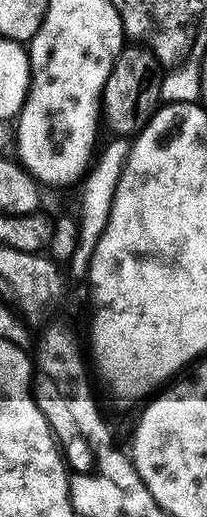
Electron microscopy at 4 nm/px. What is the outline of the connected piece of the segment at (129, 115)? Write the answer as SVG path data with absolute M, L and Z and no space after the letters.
M140 43L124 44L109 71L109 79L103 85L101 98L102 120L112 129L111 133L115 137L130 138L138 134L139 130L146 125L148 119L160 106L164 74L153 51L149 51Z

